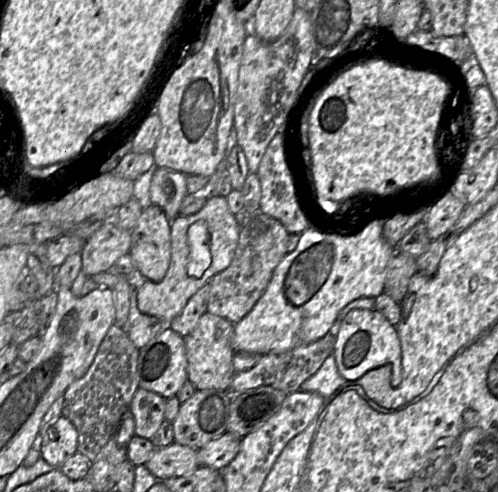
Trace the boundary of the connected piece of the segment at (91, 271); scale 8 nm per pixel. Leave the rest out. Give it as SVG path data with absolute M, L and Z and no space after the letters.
M114 221L106 222L86 240L81 251L82 272L91 277L109 271L130 247L131 231L119 228Z

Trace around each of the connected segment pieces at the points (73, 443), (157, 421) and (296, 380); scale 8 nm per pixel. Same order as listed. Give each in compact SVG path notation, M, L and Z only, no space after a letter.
M60 416L43 434L41 457L54 468L59 468L77 452L78 432L72 422Z
M138 388L128 411L135 421L135 435L150 439L165 419L166 399L154 392Z
M335 321L323 338L287 352L252 354L235 351L233 358L234 373L230 391L232 394L236 394L264 385L282 390L286 394L300 390L301 384L319 369L328 356L333 354L340 323L340 321Z

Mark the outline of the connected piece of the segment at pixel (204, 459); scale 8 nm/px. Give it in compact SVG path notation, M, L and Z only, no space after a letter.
M224 432L197 450L199 466L222 471L237 455L241 439L233 433Z

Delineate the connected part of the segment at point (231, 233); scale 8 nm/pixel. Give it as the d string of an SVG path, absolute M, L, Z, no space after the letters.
M210 194L199 212L189 216L179 215L171 220L170 229L171 259L166 275L158 283L147 280L137 289L139 310L143 314L160 319L165 325L182 312L188 300L200 288L230 265L240 238L241 218L230 211L226 197Z

